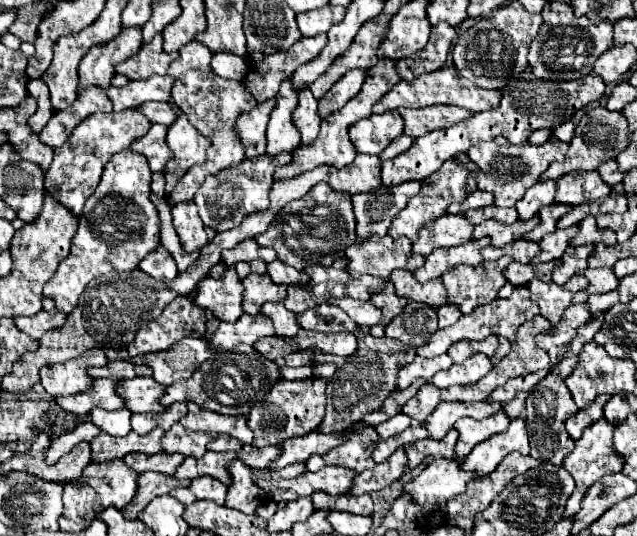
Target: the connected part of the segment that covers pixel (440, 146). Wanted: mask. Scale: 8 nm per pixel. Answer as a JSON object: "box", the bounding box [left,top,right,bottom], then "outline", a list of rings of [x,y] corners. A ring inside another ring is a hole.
{"box":[381,76,605,186],"outline":[[[585,76],[585,78],[573,80],[573,82],[543,82],[543,80],[533,80],[533,78],[529,78],[529,80],[515,78],[515,80],[511,80],[511,84],[507,84],[501,90],[501,102],[497,108],[473,114],[471,118],[467,118],[459,124],[453,124],[449,128],[429,132],[427,136],[415,140],[407,152],[399,154],[393,160],[383,162],[381,164],[381,180],[385,186],[395,186],[395,184],[401,184],[407,180],[423,180],[431,172],[439,170],[441,164],[445,160],[449,160],[451,156],[463,154],[473,144],[483,142],[483,140],[493,140],[495,136],[505,136],[511,144],[523,144],[531,132],[541,130],[541,128],[553,130],[553,128],[561,126],[567,118],[573,116],[573,112],[599,100],[603,96],[603,92],[605,92],[605,84],[597,76]]]}

